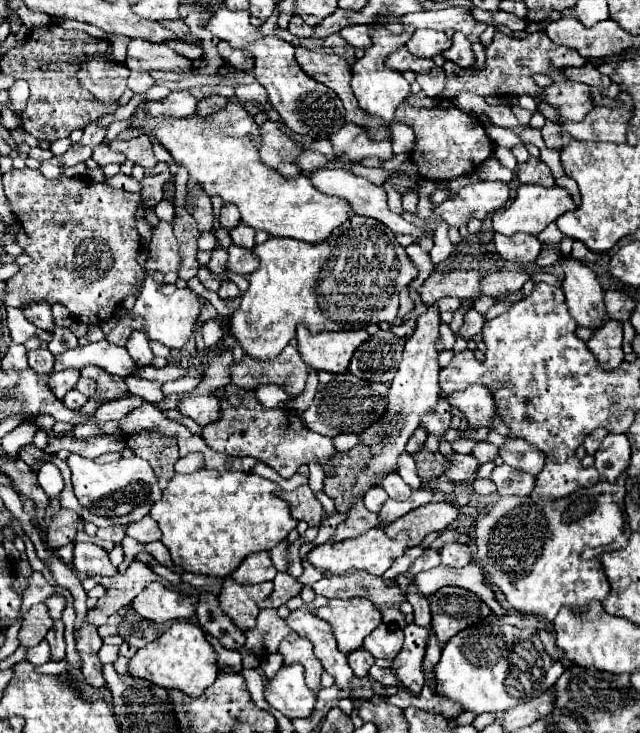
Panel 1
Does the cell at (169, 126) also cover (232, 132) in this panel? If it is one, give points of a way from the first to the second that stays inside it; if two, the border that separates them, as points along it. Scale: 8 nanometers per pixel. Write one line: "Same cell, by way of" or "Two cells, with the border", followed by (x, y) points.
Same cell, by way of (204, 139), (231, 132)

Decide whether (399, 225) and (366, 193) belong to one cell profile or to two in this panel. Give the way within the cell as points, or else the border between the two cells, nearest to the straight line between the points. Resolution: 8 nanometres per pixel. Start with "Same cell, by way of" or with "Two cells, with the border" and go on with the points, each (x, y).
Same cell, by way of (376, 212)

